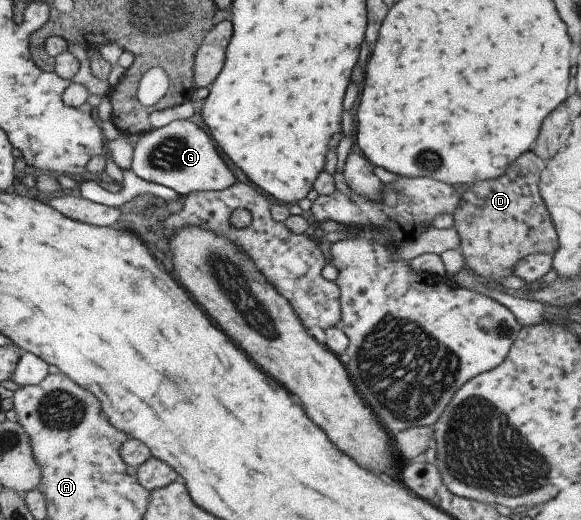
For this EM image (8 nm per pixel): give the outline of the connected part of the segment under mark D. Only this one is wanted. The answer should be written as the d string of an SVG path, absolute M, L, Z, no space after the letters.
M533 151L523 152L514 163L510 164L508 172L503 176L473 183L462 193L463 200L453 215L453 226L459 232L462 244L460 251L465 255L468 268L489 282L499 282L515 274L516 267L527 255L537 253L552 255L557 250L558 235L537 188L539 174L545 166L545 161Z

